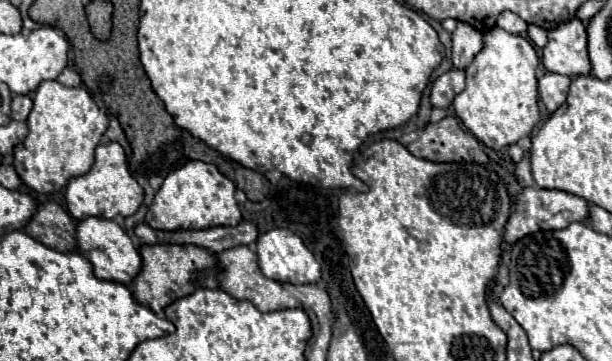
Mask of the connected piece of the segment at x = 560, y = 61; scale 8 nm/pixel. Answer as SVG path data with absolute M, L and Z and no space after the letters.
M574 17L548 33L542 63L548 71L568 77L588 75L592 71L586 51L586 27L580 19Z

